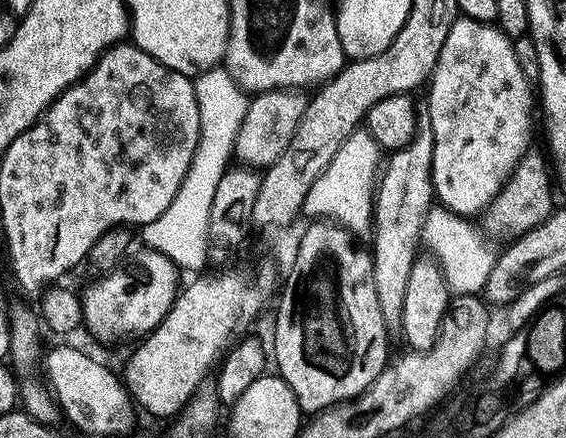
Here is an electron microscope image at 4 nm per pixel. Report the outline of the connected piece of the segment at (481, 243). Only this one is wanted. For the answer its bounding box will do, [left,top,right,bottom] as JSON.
[420,204,499,297]

